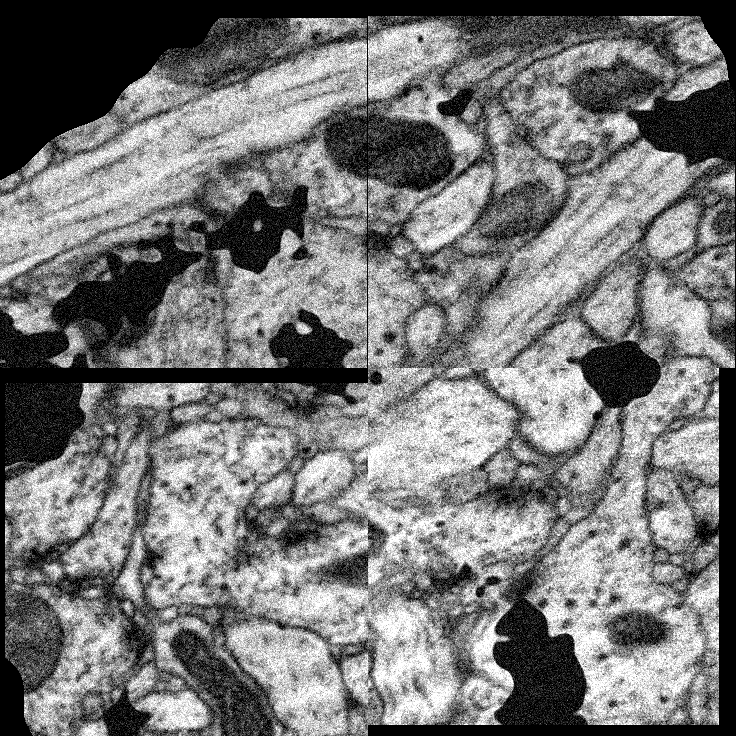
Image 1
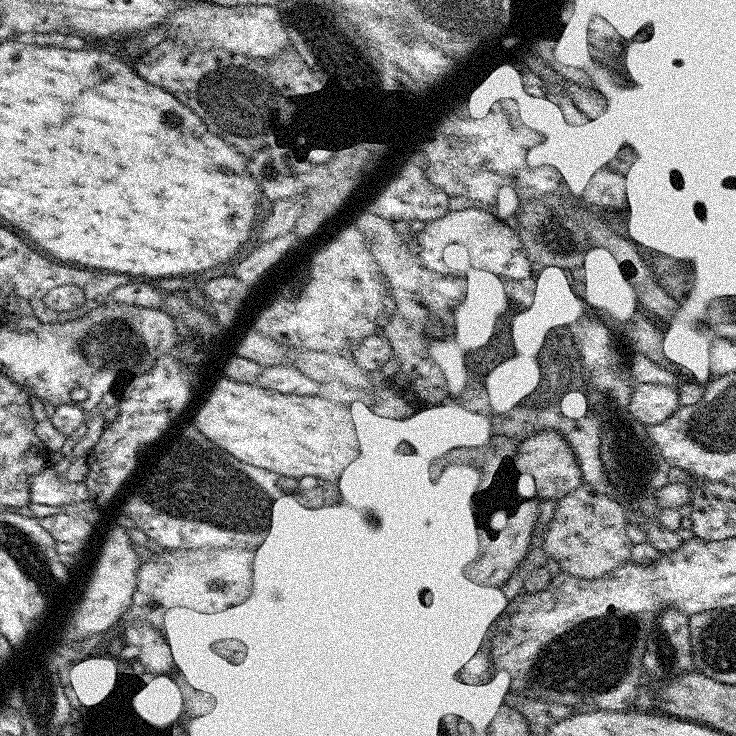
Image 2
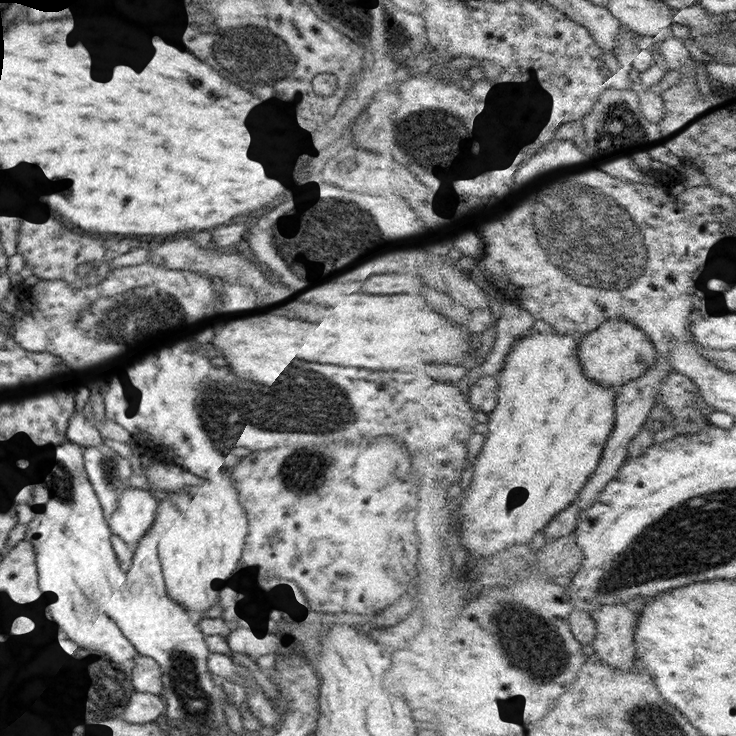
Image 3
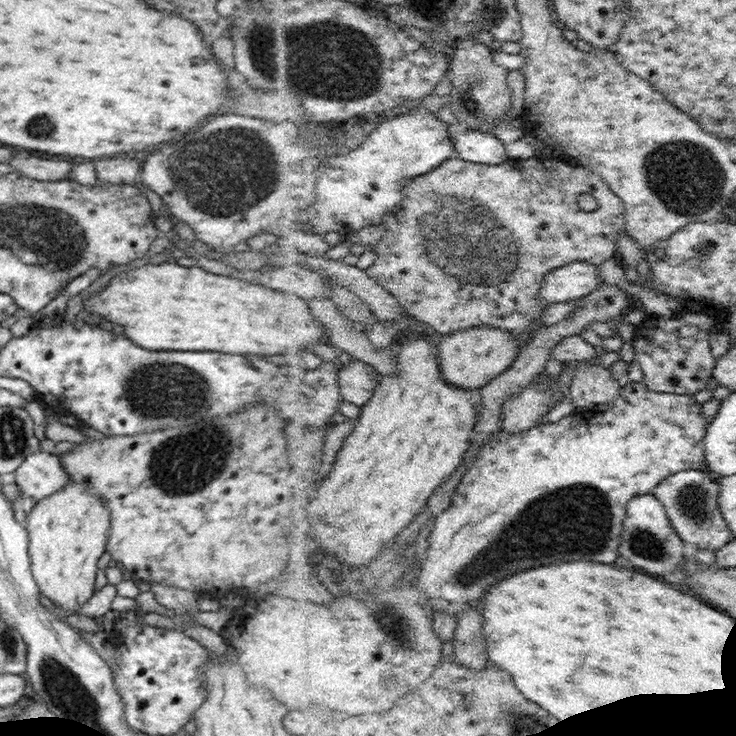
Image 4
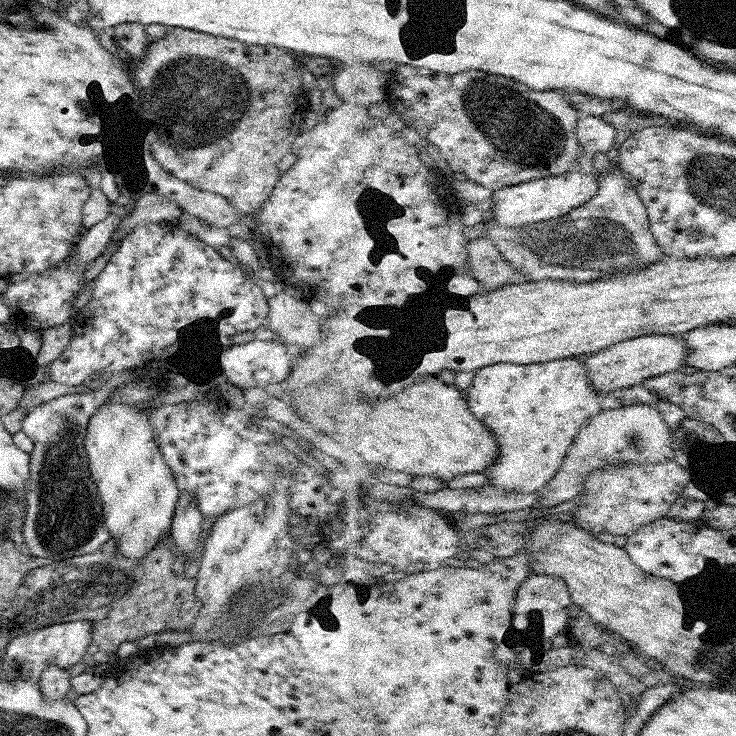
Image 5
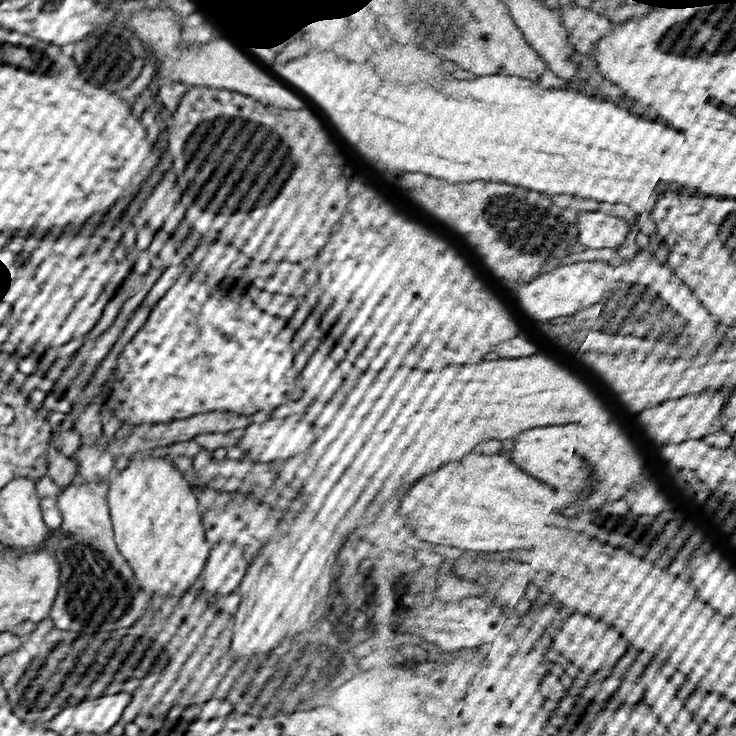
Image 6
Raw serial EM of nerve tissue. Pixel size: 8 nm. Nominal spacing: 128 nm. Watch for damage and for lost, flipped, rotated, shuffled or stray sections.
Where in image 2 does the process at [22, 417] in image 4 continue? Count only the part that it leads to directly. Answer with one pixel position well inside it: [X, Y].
[64, 527]

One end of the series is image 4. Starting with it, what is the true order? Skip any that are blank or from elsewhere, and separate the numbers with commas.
4, 3, 2, 1, 5, 6

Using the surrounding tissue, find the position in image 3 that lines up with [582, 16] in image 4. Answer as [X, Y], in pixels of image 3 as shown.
[709, 42]

